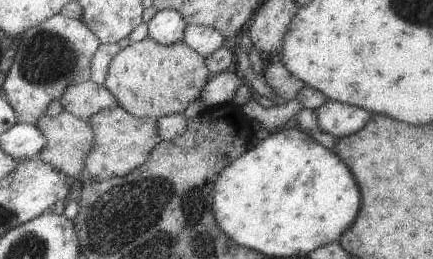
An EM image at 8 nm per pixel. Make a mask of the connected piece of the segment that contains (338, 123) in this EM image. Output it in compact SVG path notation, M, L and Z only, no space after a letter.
M334 101L329 102L321 108L314 110L318 128L337 138L346 137L363 130L373 113L365 108L349 105L347 103Z

